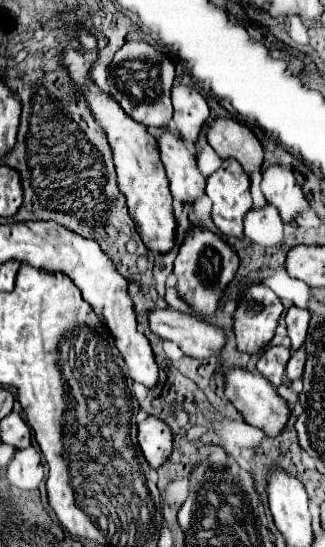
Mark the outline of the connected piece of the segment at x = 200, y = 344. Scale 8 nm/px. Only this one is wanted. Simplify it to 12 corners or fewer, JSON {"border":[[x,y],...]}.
{"border":[[154,310],[150,330],[184,354],[210,358],[226,344],[220,326],[194,314]]}

